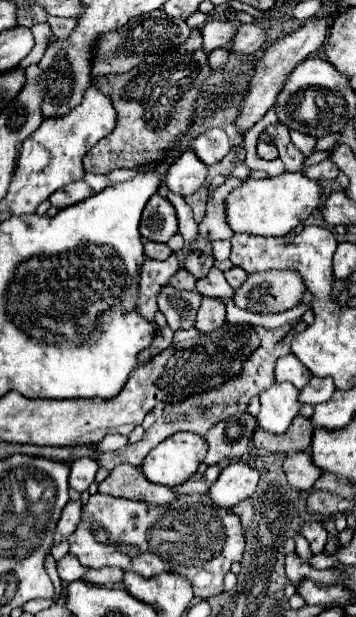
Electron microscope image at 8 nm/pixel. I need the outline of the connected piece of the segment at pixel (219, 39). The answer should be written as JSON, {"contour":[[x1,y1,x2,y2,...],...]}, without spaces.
{"contour":[[209,20,205,24,205,28,201,30,203,36,203,52,211,52,215,48,225,46,235,34,235,28,231,26,231,22,217,22,217,20]]}

